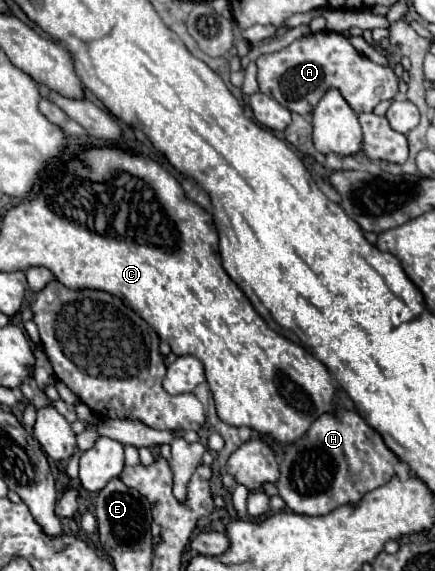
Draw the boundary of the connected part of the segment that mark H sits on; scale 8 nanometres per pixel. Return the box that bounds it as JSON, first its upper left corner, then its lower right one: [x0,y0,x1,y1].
[277,408,399,516]

